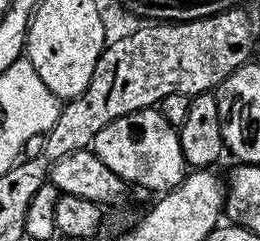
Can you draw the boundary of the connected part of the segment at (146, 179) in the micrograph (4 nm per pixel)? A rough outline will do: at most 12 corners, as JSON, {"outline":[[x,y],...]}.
{"outline":[[157,107],[116,118],[92,151],[127,185],[165,194],[188,165]]}

